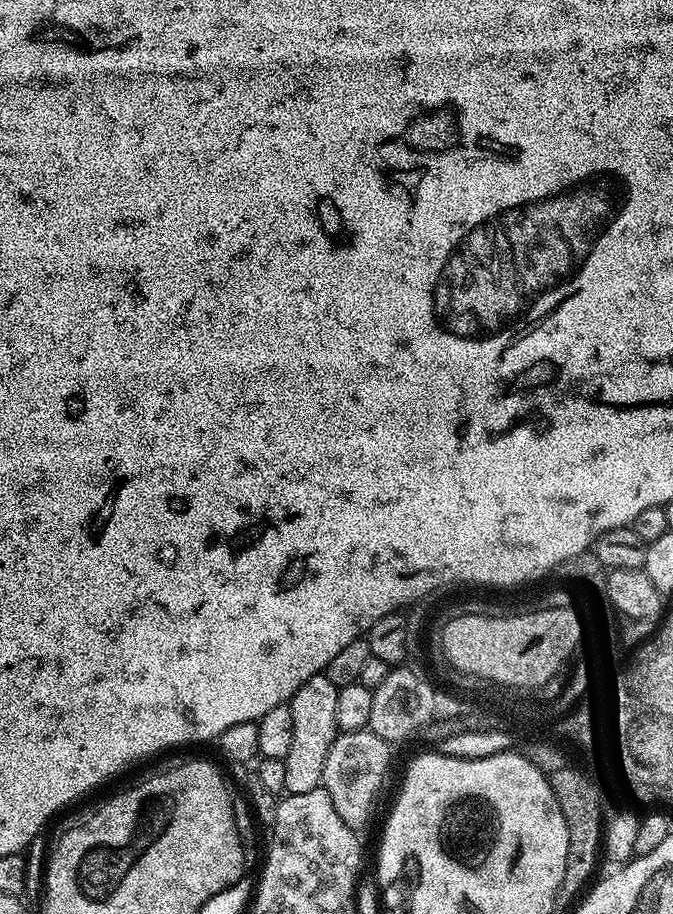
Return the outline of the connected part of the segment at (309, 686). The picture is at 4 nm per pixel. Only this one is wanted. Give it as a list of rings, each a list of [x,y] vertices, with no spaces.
[[[323,674],[310,678],[292,695],[288,704],[294,717],[294,742],[290,742],[290,754],[283,760],[286,768],[284,792],[287,795],[307,794],[309,790],[321,787],[322,766],[326,766],[326,754],[336,741],[338,729],[334,718],[338,694],[334,682]]]

